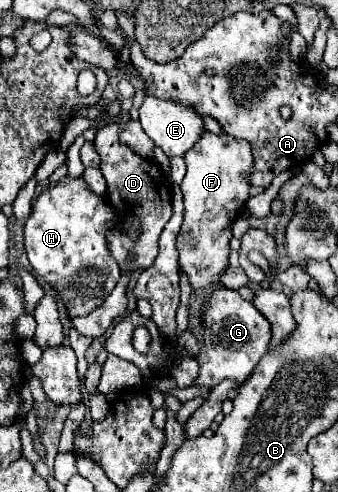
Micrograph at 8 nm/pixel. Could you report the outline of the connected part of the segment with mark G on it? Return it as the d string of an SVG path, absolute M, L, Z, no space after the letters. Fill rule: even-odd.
M214 287L214 291L206 297L204 309L202 309L202 347L196 355L200 363L198 377L192 381L194 387L216 387L224 379L236 381L240 387L256 367L256 363L262 359L262 355L268 351L270 345L270 323L268 319L256 311L256 307L250 301L244 301L238 291L226 289L226 287Z

